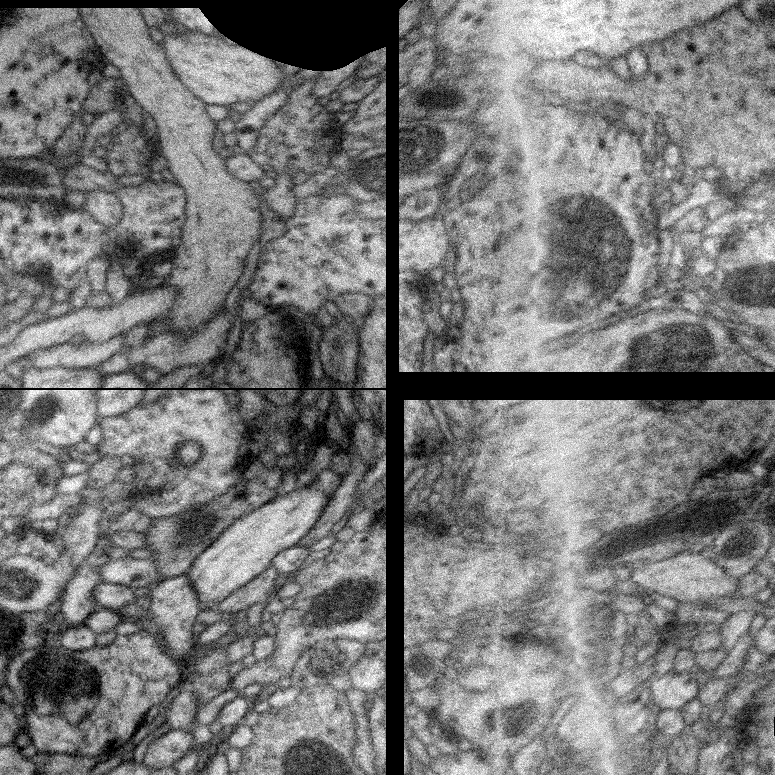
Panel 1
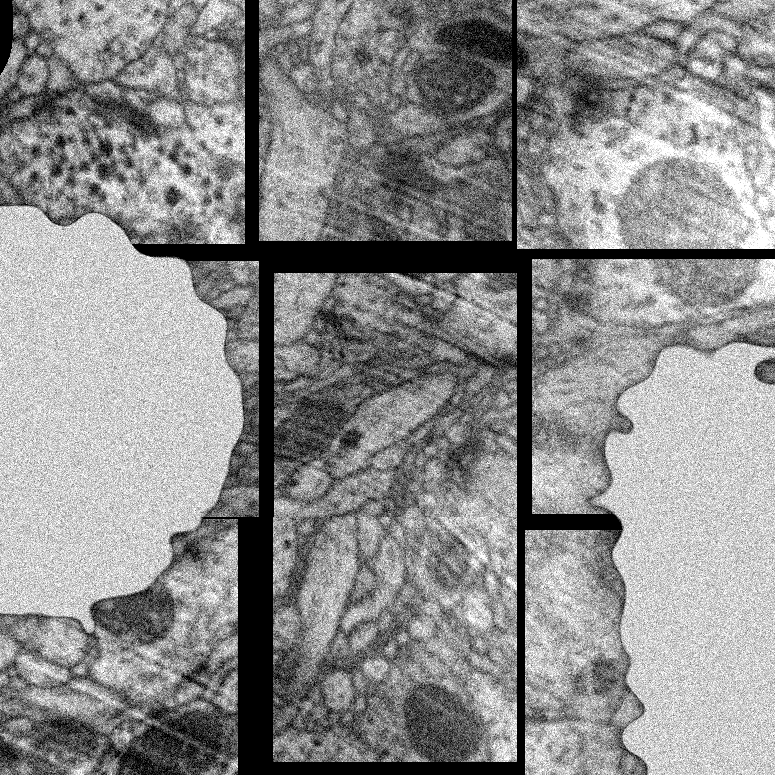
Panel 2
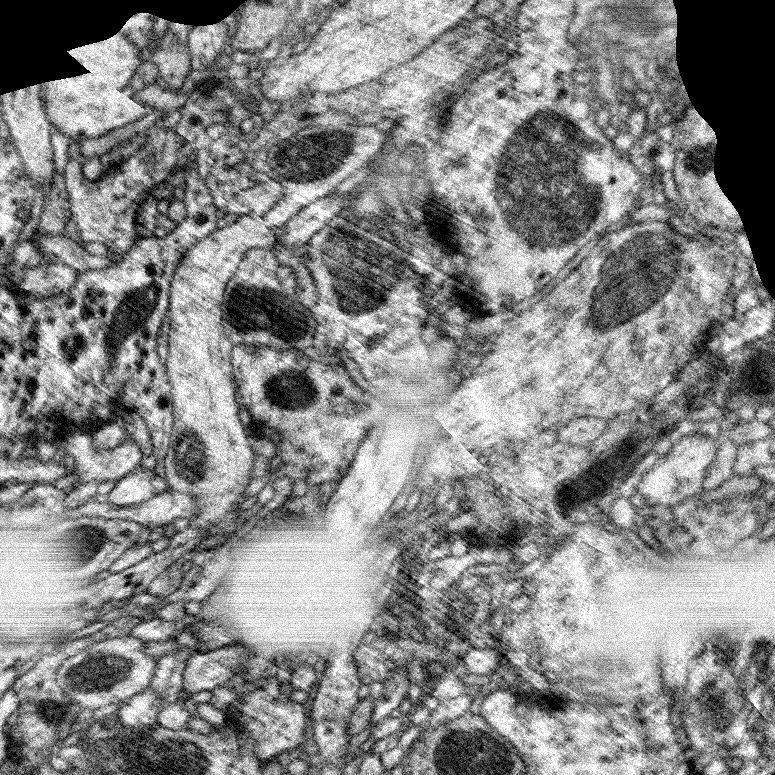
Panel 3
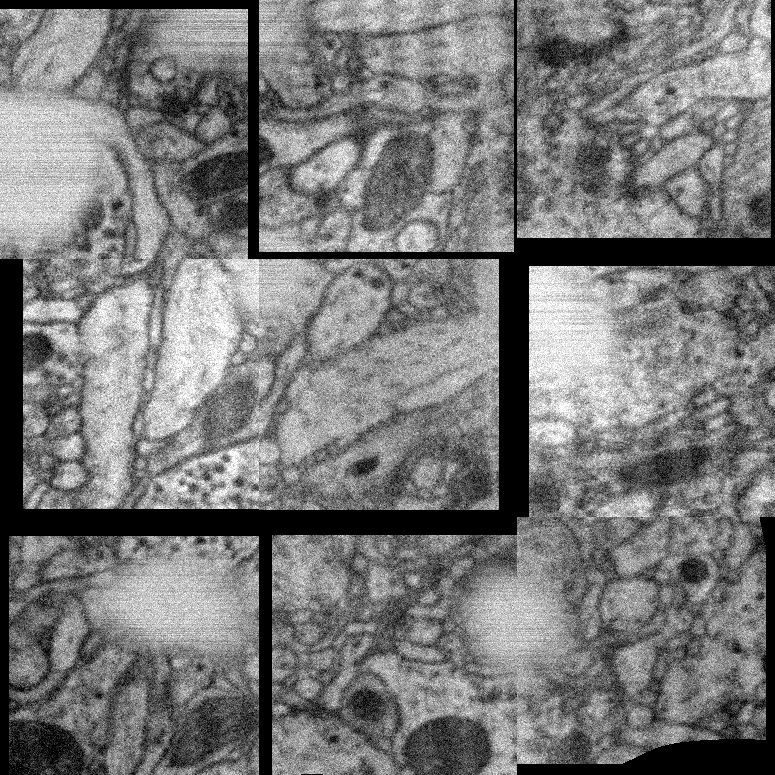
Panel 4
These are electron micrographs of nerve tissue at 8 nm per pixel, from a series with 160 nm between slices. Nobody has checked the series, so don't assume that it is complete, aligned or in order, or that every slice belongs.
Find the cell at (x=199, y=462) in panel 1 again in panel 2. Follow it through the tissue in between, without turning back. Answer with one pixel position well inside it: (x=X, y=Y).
(x=283, y=363)

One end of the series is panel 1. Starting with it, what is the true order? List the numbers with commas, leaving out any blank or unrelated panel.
1, 2, 3, 4

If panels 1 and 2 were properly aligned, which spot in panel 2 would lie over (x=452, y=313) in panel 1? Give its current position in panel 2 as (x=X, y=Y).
(x=567, y=266)

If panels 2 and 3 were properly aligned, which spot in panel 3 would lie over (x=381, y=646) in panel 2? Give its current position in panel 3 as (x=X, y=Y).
(x=399, y=727)

